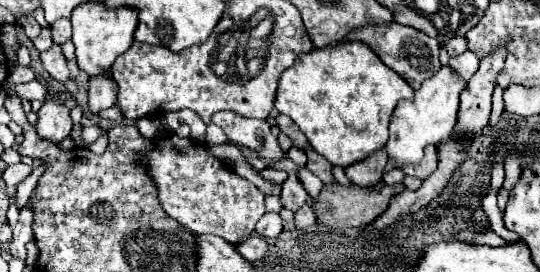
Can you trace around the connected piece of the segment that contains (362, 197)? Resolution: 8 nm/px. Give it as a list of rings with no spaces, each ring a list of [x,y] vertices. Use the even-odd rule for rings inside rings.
[[[338,182],[324,184],[318,198],[312,202],[312,210],[316,214],[316,222],[328,228],[360,228],[366,224],[372,224],[386,208],[392,196],[400,194],[404,190],[402,184],[396,186],[384,186],[382,190],[374,188],[362,188],[362,186],[342,186]]]

